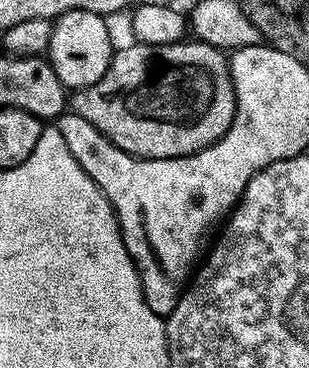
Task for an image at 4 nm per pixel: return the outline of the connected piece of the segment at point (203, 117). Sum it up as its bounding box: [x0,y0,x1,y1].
[71,41,236,159]

